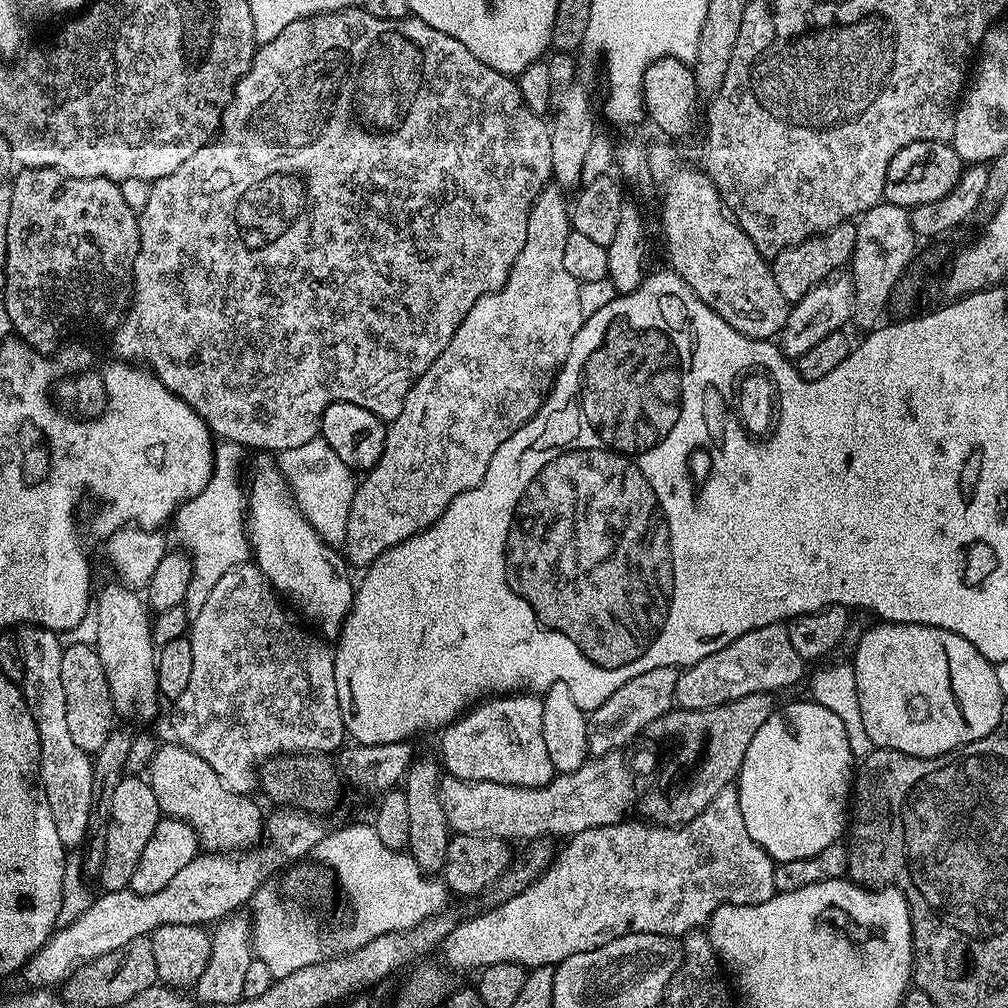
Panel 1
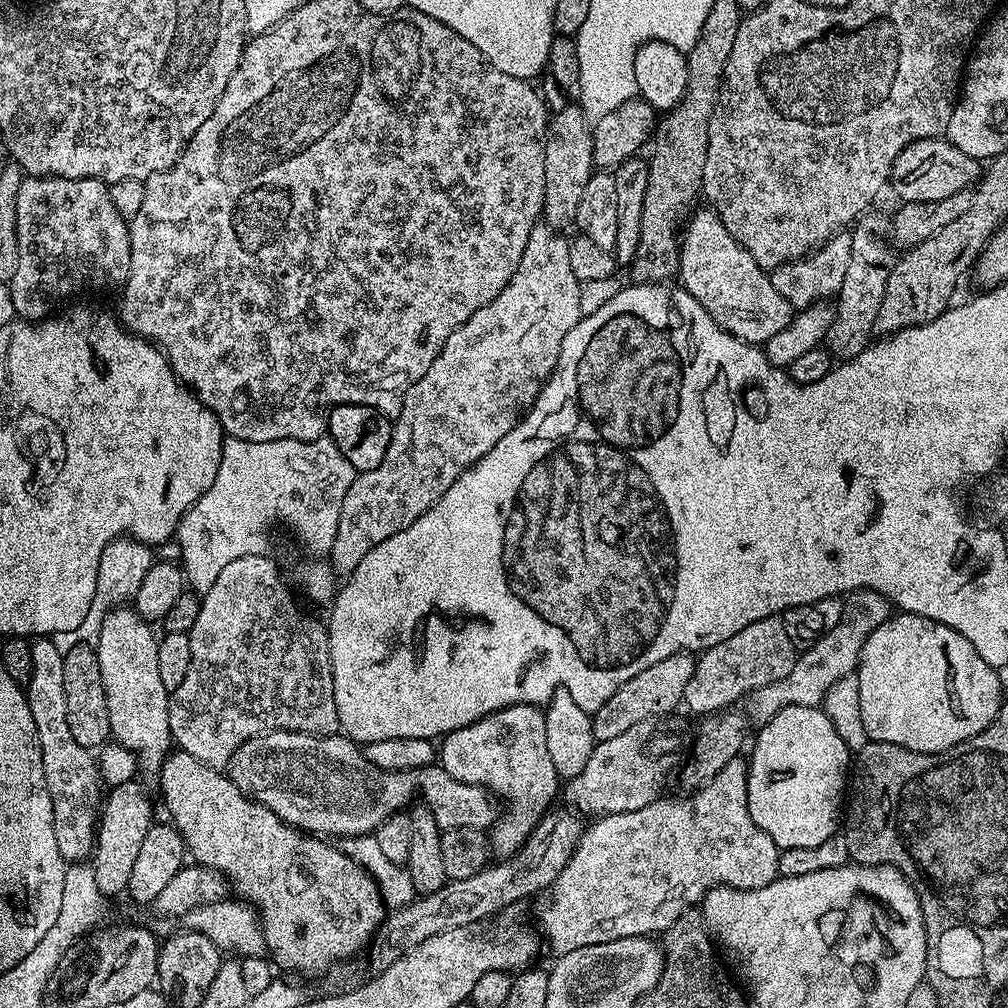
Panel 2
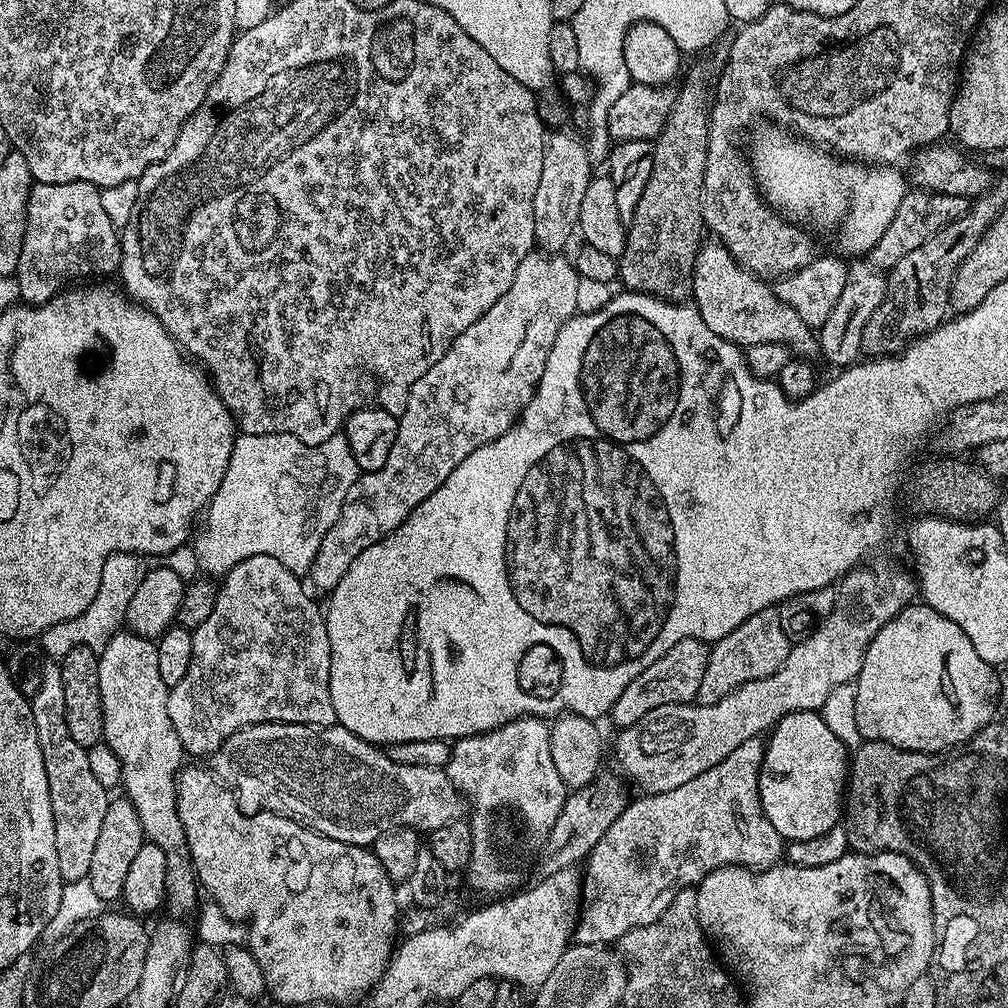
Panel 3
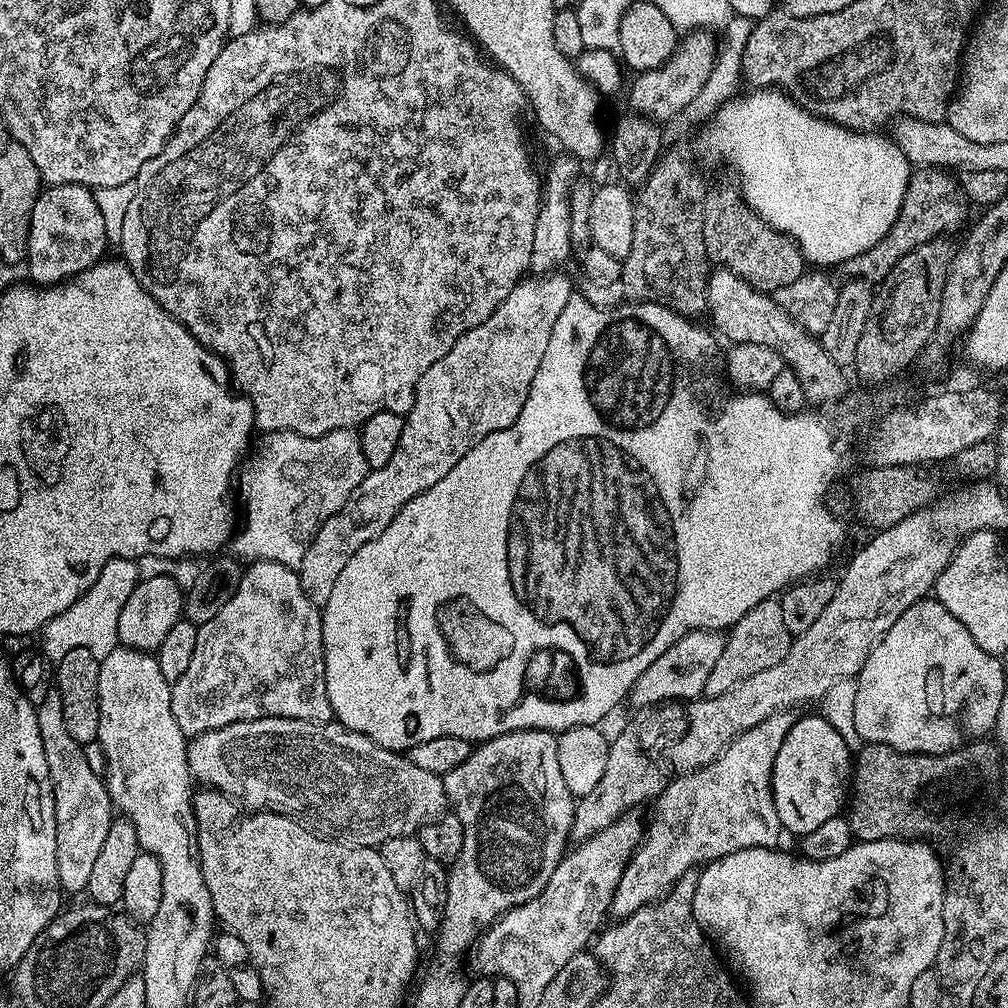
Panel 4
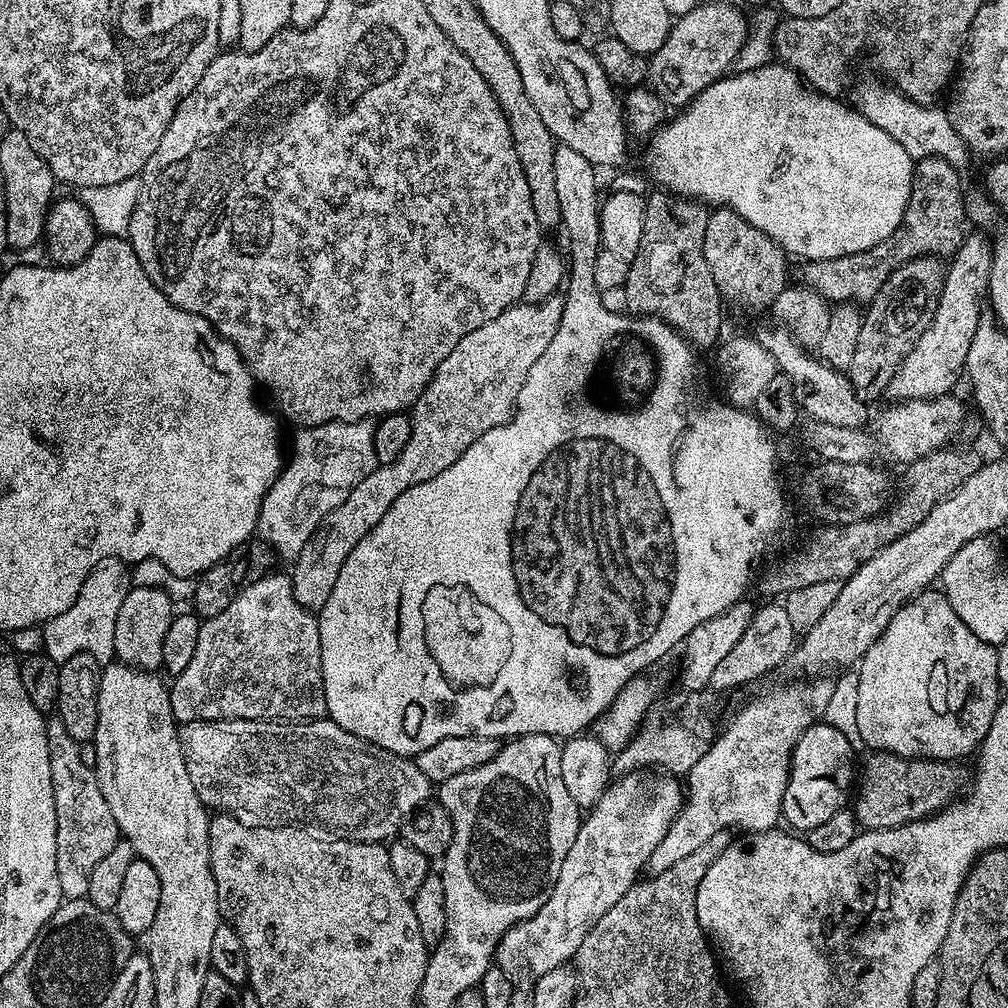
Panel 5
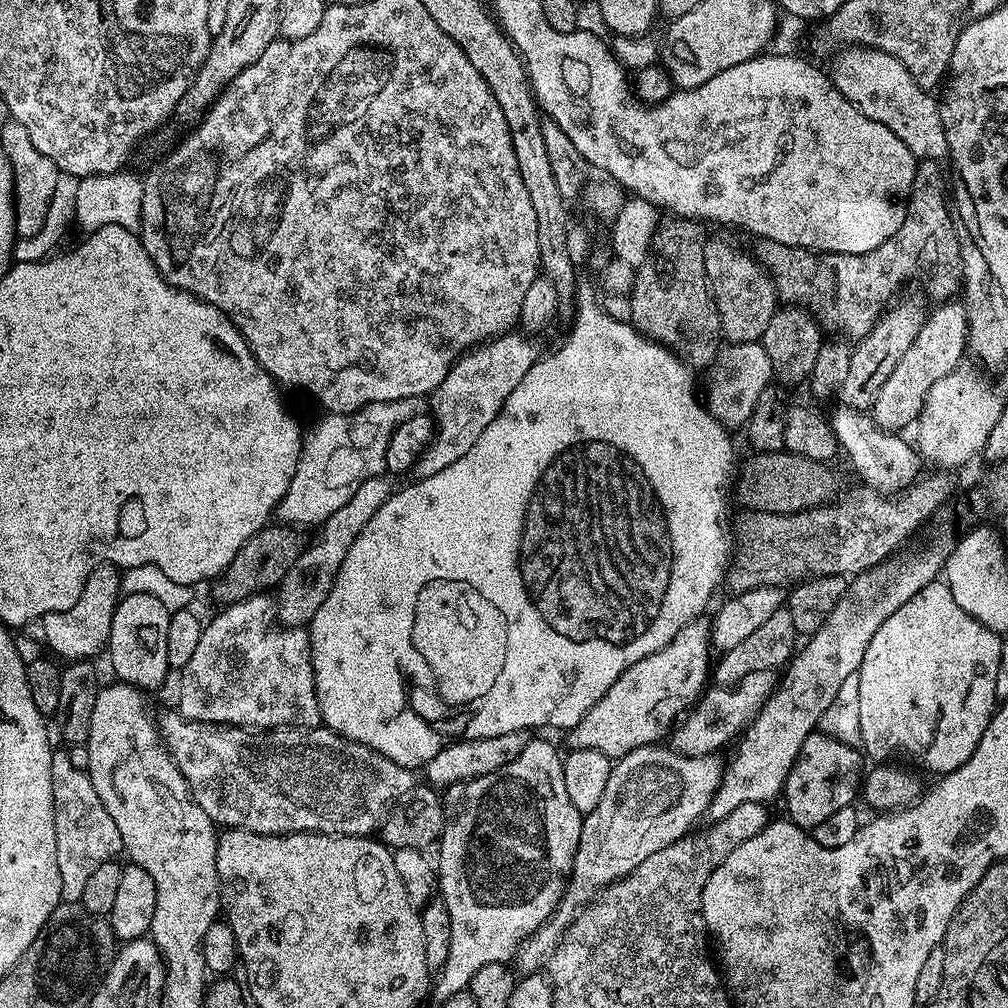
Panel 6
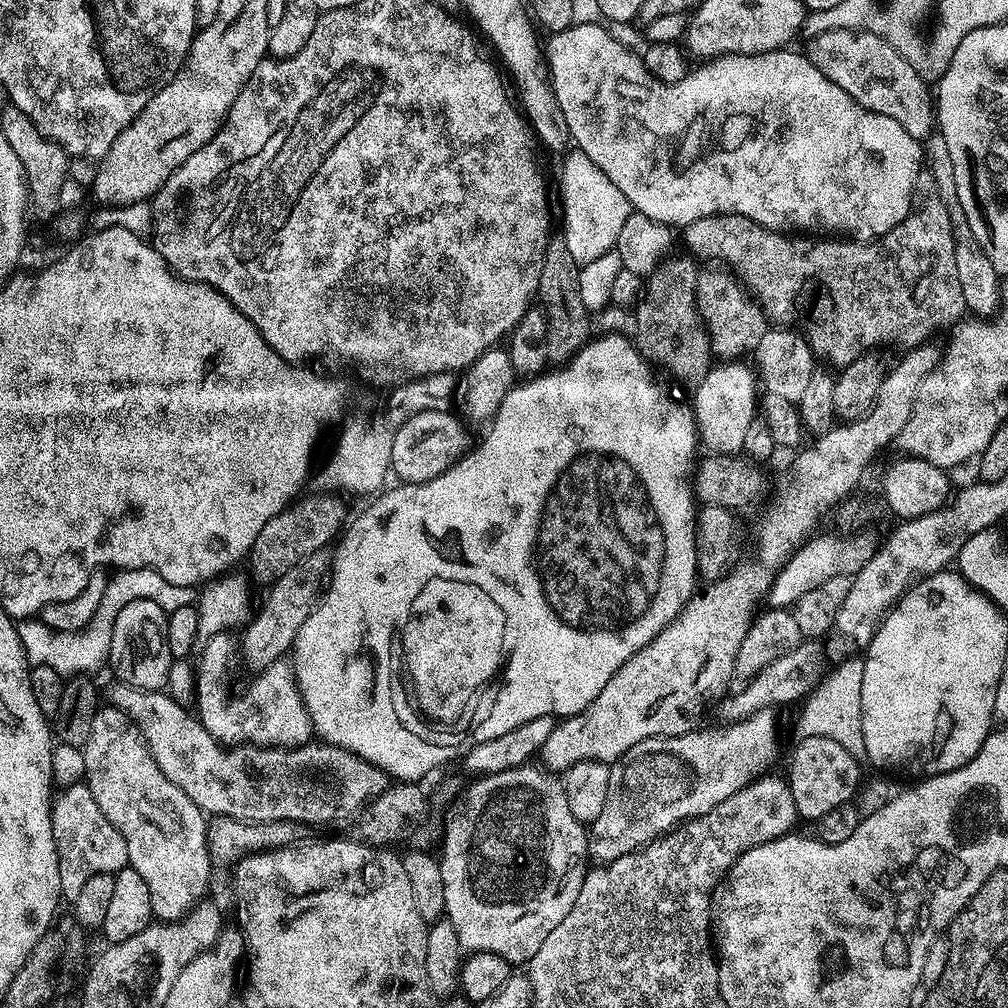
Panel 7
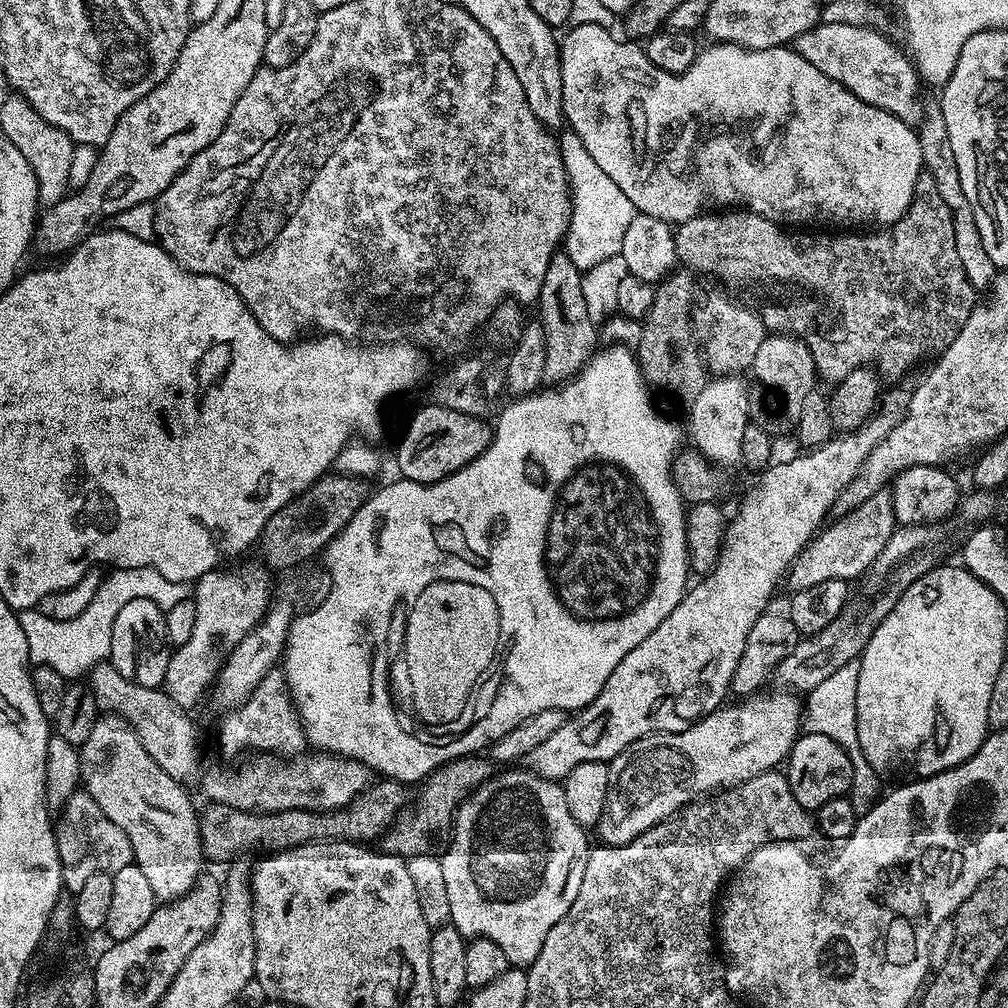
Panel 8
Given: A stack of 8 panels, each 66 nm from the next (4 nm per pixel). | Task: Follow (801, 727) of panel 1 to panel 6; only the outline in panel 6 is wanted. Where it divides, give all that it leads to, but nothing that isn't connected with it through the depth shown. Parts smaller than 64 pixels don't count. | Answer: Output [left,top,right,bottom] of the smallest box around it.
[782,731,862,830]

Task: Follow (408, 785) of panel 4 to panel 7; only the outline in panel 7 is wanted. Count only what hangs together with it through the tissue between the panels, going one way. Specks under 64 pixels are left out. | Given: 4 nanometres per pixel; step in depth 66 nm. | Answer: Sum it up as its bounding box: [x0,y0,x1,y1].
[111,682,390,824]

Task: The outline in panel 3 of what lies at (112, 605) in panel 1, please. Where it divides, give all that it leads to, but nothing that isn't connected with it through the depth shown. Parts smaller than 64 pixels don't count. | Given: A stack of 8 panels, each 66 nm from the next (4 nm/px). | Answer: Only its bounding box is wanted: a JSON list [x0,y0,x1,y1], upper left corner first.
[98,630,198,916]

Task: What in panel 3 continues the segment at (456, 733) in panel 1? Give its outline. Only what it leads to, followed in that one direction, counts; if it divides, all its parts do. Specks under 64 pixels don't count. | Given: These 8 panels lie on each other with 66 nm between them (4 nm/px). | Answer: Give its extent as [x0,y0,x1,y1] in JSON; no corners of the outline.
[446,716,566,893]

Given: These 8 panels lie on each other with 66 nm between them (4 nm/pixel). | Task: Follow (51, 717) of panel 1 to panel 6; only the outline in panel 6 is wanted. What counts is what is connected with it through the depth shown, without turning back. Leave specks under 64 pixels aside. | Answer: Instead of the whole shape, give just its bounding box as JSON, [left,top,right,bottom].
[52,751,124,904]

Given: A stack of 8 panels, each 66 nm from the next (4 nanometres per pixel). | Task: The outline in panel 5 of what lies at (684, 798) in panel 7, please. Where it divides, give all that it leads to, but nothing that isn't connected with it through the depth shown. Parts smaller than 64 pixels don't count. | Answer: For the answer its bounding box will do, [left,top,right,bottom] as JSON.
[495,770,686,993]

